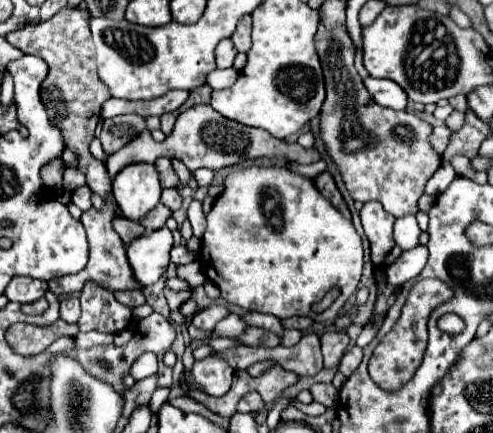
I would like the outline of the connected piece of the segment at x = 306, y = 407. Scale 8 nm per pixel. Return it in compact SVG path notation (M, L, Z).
M293 401L293 405L297 409L301 409L305 415L313 415L313 417L317 417L317 415L323 415L325 413L325 407L321 405L321 403L313 403L310 404L303 404L299 401Z

